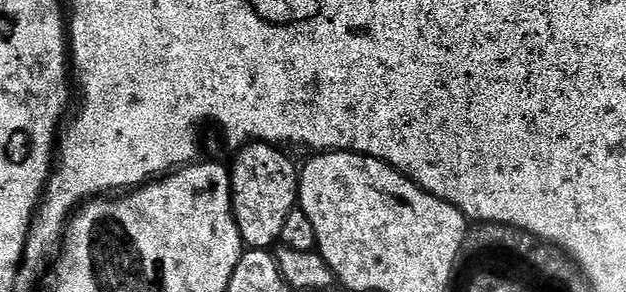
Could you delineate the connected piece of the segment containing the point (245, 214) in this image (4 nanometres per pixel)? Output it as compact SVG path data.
M248 142L236 153L238 155L229 170L233 213L236 215L240 235L248 248L272 248L280 238L287 215L293 212L299 201L298 166L284 154L286 152L282 148L269 142Z

